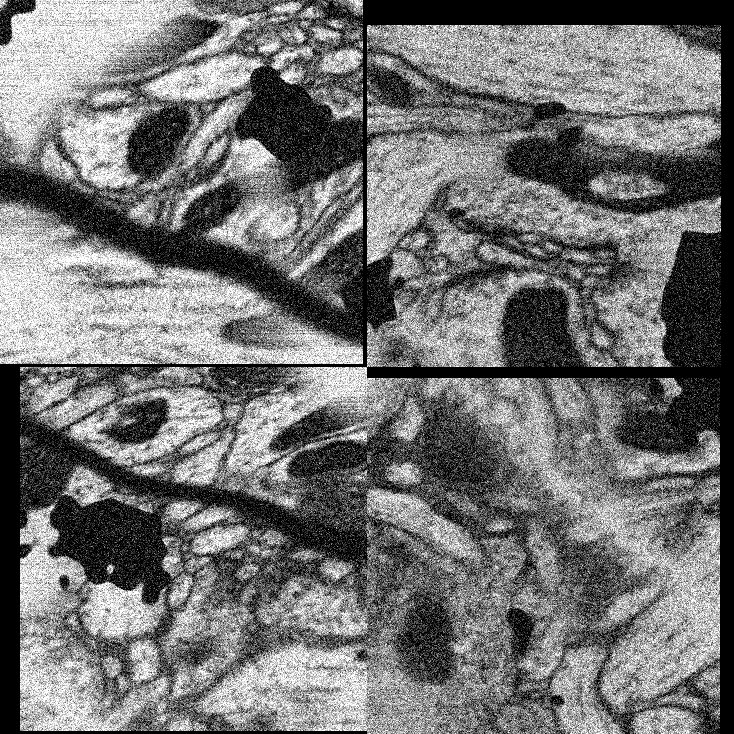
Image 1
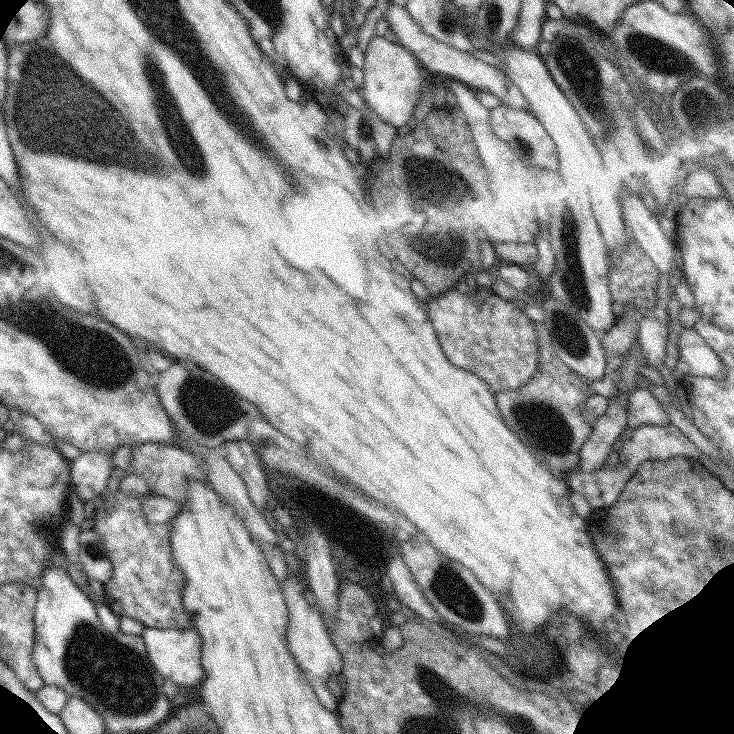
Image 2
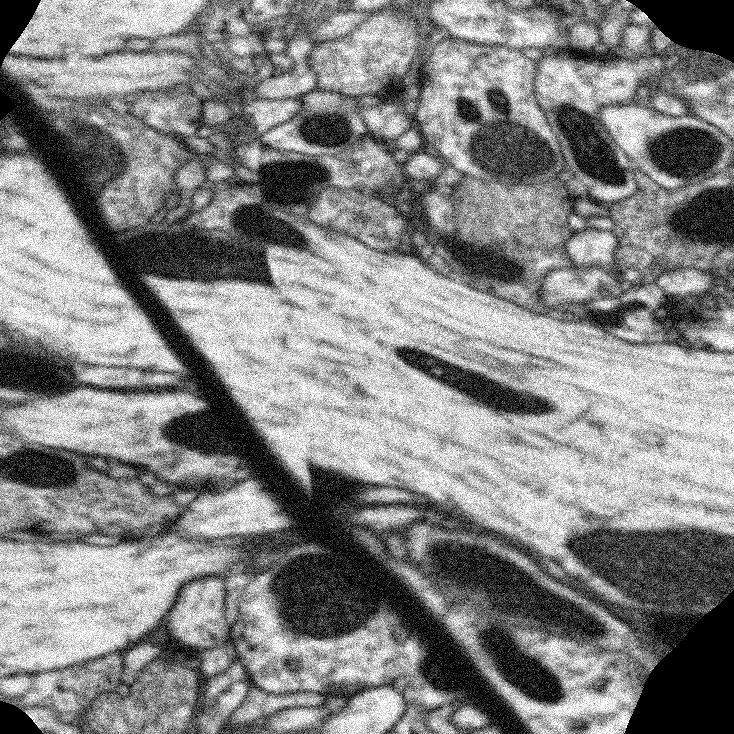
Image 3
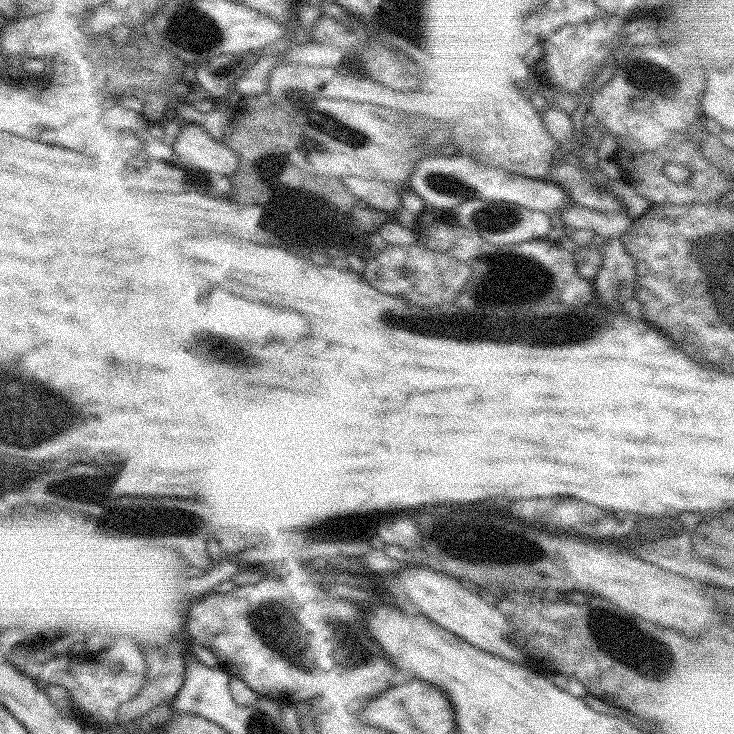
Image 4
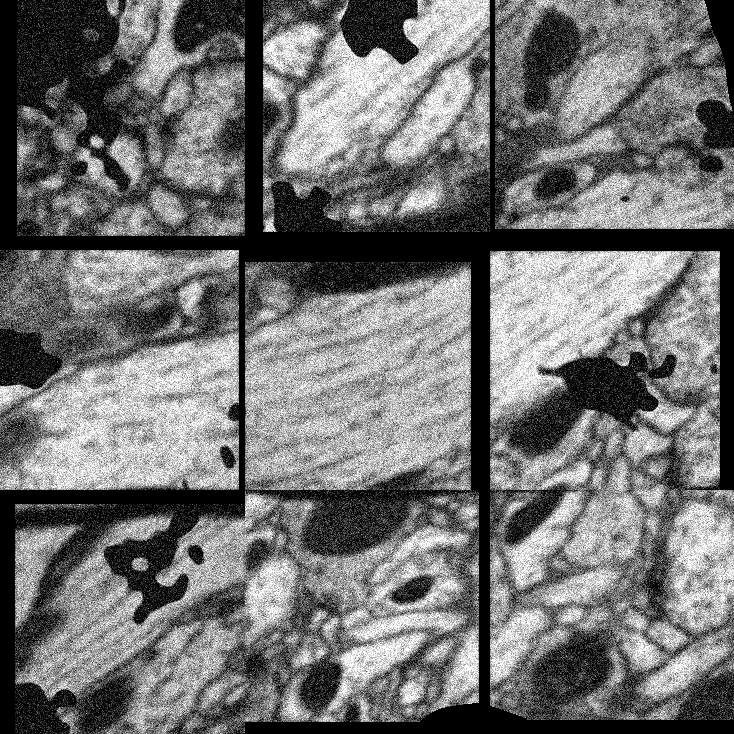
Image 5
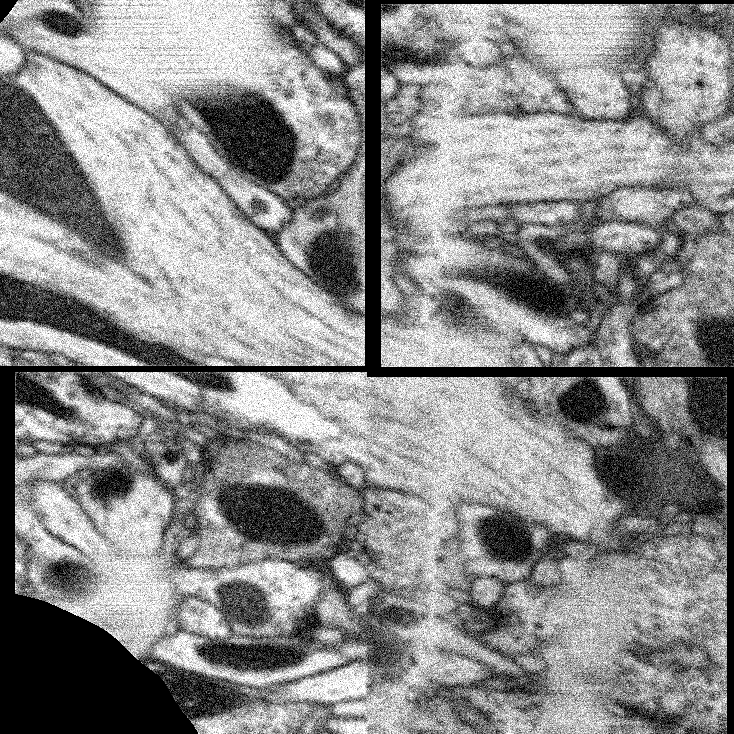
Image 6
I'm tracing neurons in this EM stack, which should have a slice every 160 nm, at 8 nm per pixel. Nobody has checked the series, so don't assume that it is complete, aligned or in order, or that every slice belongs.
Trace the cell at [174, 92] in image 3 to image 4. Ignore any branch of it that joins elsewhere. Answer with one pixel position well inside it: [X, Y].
[644, 145]

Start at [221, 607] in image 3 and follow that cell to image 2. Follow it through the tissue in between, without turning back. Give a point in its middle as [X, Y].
[173, 652]

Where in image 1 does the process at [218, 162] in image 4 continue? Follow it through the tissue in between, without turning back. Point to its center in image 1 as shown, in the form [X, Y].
[113, 149]

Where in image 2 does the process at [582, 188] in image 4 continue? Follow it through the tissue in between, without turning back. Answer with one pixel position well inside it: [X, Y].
[642, 407]

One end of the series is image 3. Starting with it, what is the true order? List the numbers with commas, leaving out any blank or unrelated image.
3, 4, 5, 2, 6, 1

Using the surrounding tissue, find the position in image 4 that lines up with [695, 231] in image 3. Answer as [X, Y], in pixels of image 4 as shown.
[141, 83]

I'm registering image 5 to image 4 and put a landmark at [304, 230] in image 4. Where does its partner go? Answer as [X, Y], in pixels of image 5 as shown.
[345, 506]

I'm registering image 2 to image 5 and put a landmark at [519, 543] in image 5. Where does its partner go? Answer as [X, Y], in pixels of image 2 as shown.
[562, 239]

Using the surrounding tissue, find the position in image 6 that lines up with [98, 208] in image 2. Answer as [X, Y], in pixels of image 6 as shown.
[107, 149]

